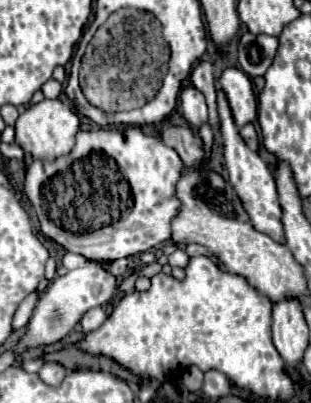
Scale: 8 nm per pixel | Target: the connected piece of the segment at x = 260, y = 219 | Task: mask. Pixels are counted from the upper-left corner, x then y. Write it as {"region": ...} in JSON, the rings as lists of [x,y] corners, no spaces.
{"region":[[[217,89],[217,105],[219,105],[219,119],[221,119],[221,137],[223,137],[223,155],[225,155],[225,163],[229,169],[229,181],[233,185],[233,191],[237,193],[237,197],[241,197],[241,203],[245,205],[245,211],[249,213],[249,219],[253,221],[253,227],[259,233],[265,233],[269,237],[273,237],[273,241],[285,245],[285,233],[281,229],[281,205],[279,205],[279,197],[277,197],[277,189],[275,189],[275,179],[271,175],[271,171],[267,169],[267,165],[263,163],[263,159],[259,157],[259,153],[251,151],[241,135],[239,129],[233,121],[229,103],[223,95],[223,91]]]}

